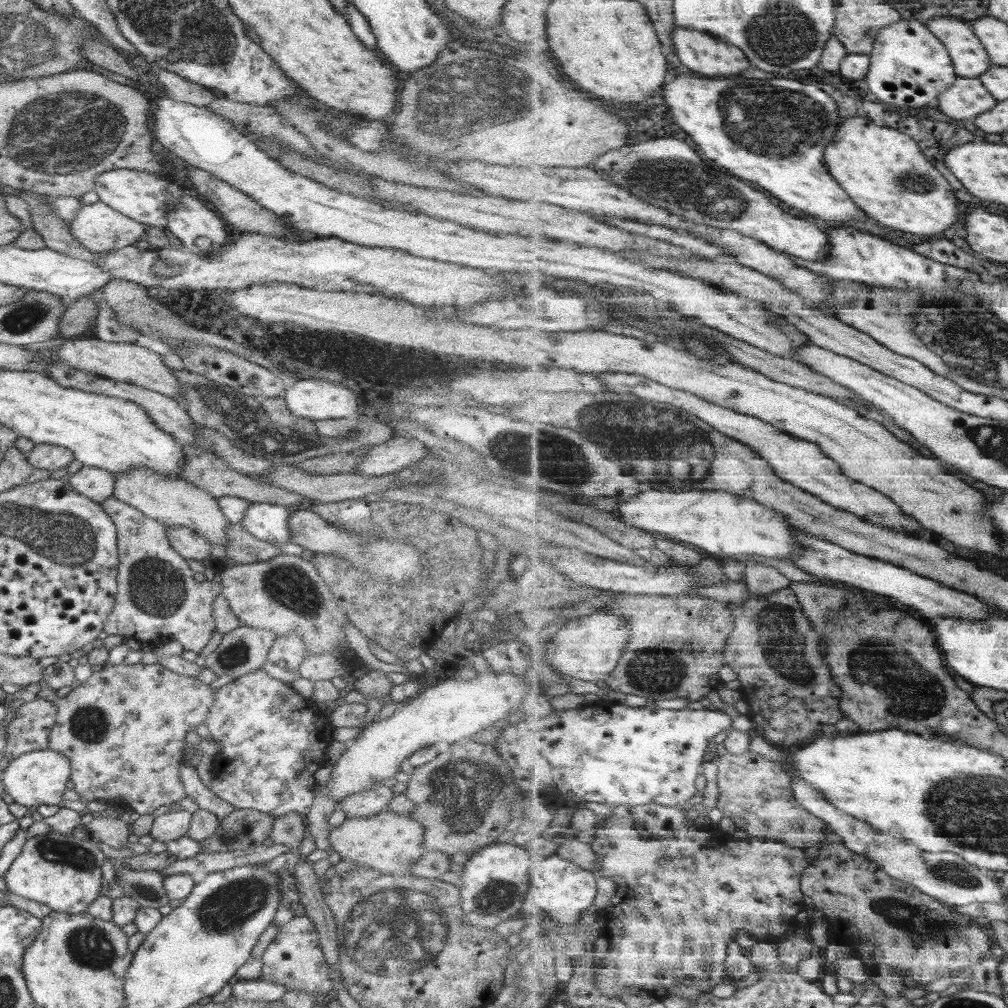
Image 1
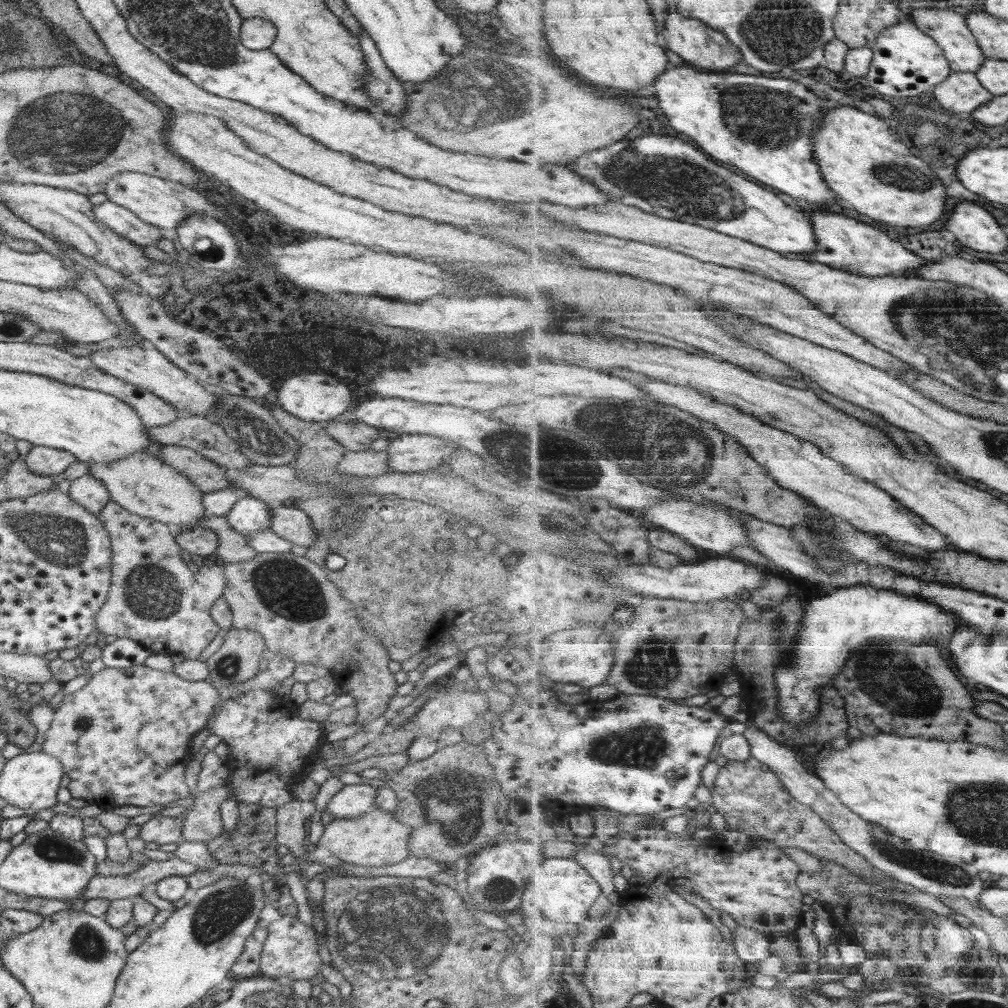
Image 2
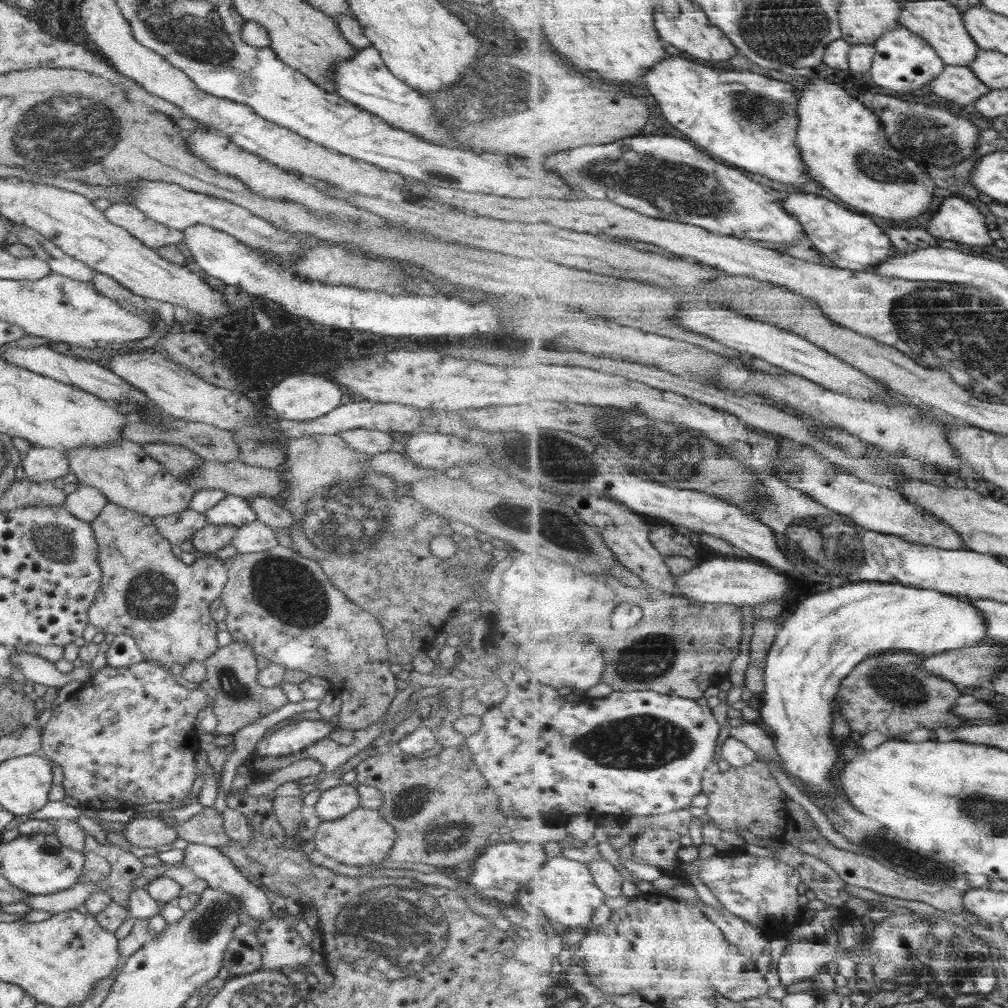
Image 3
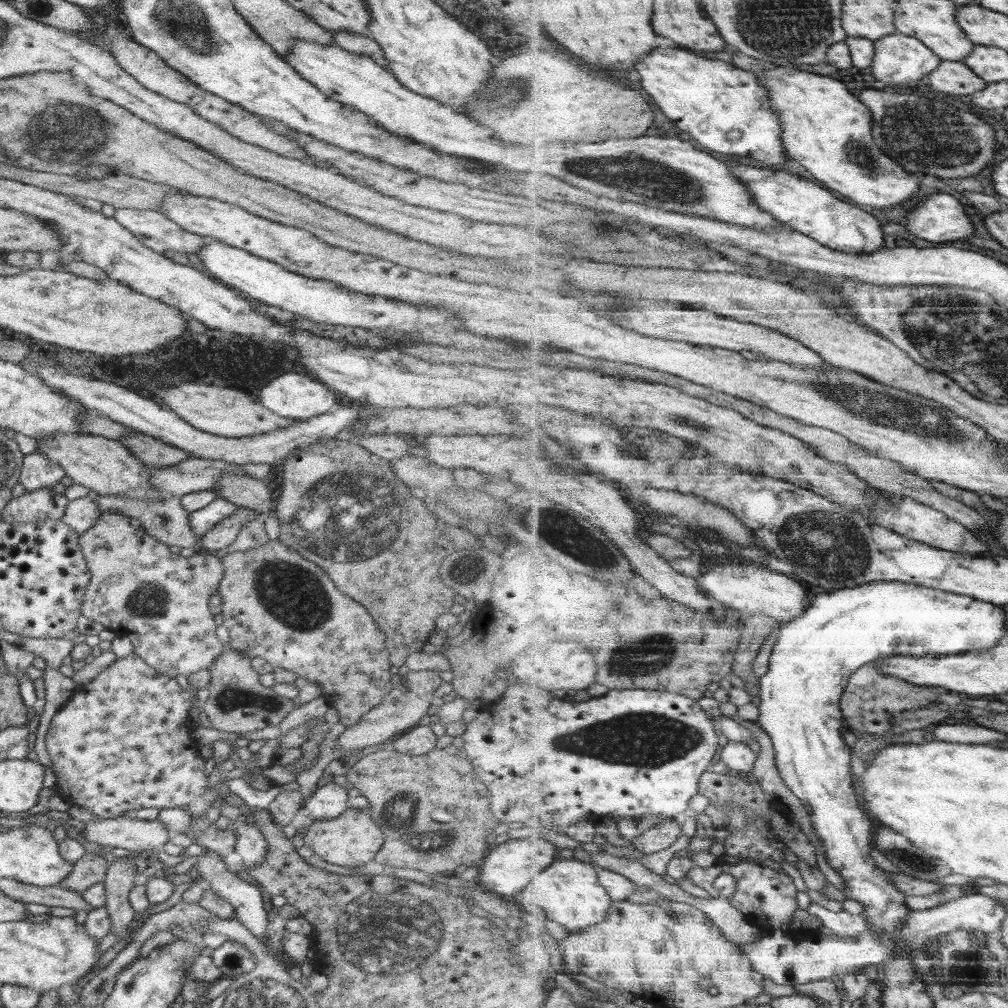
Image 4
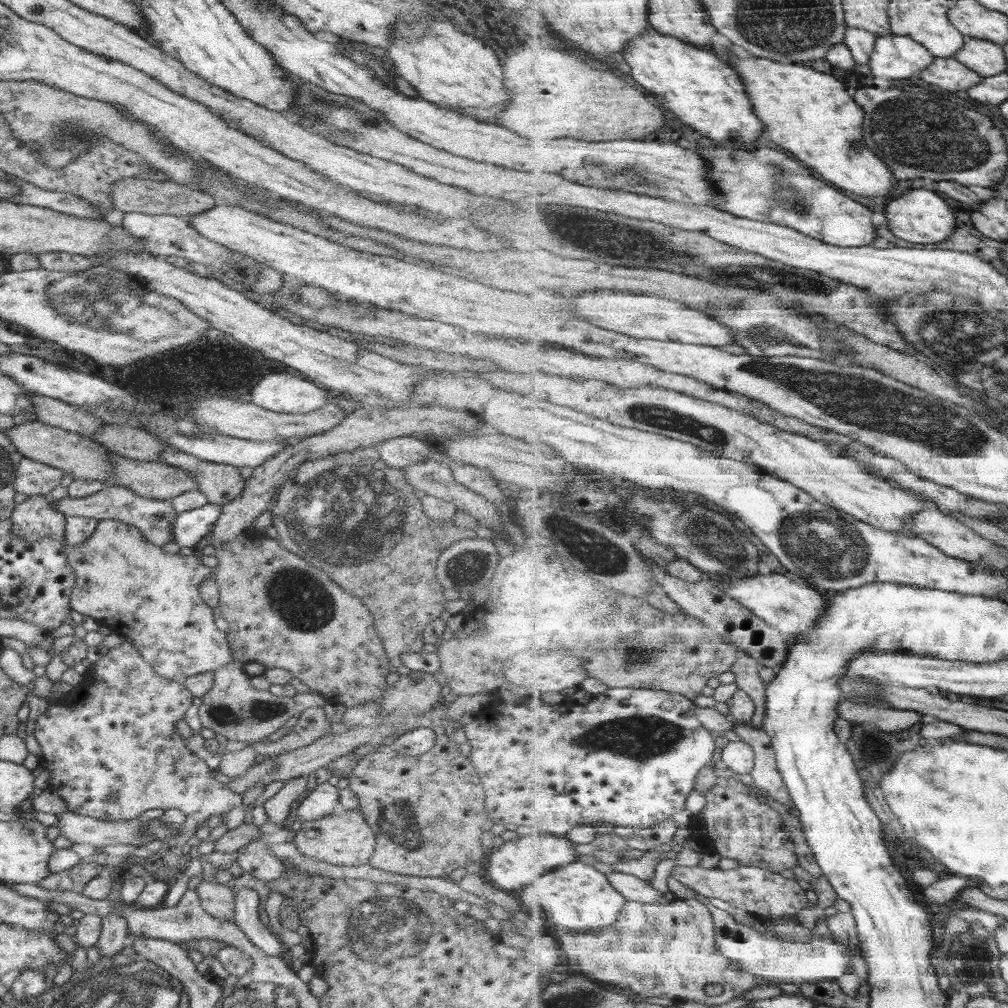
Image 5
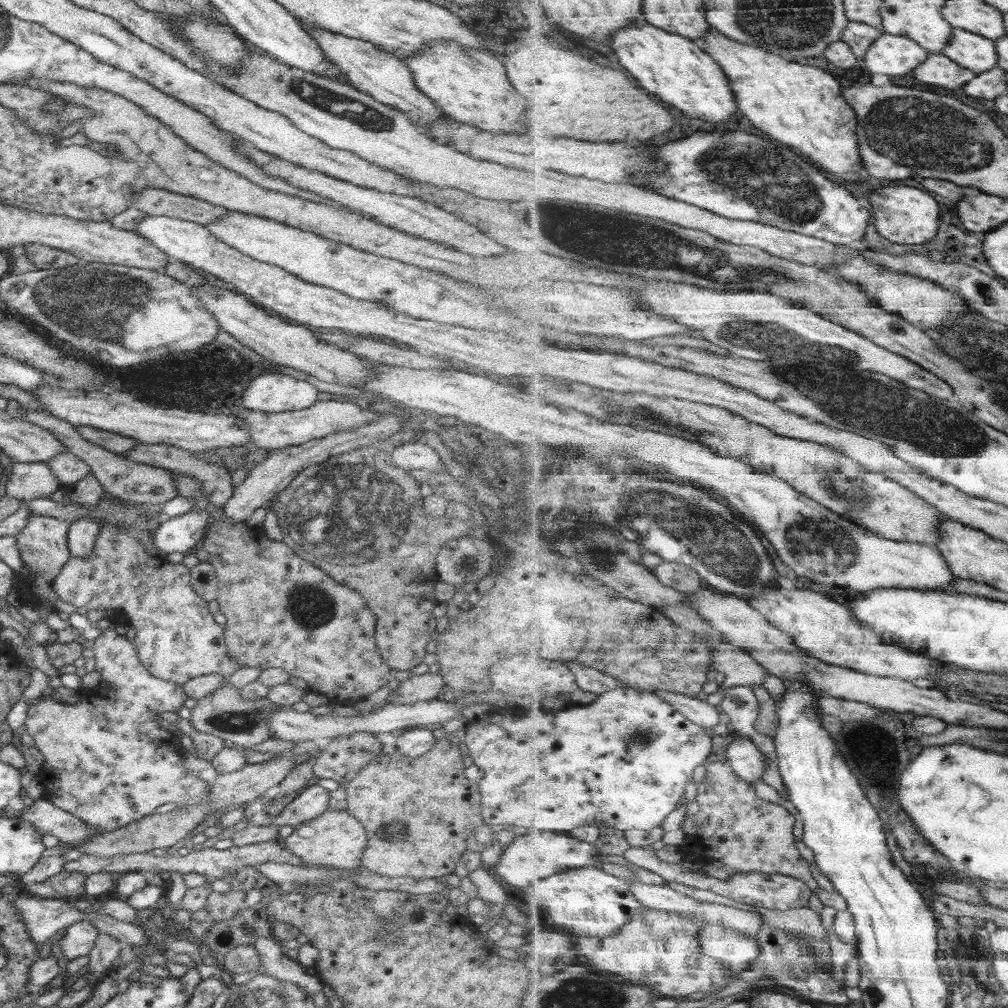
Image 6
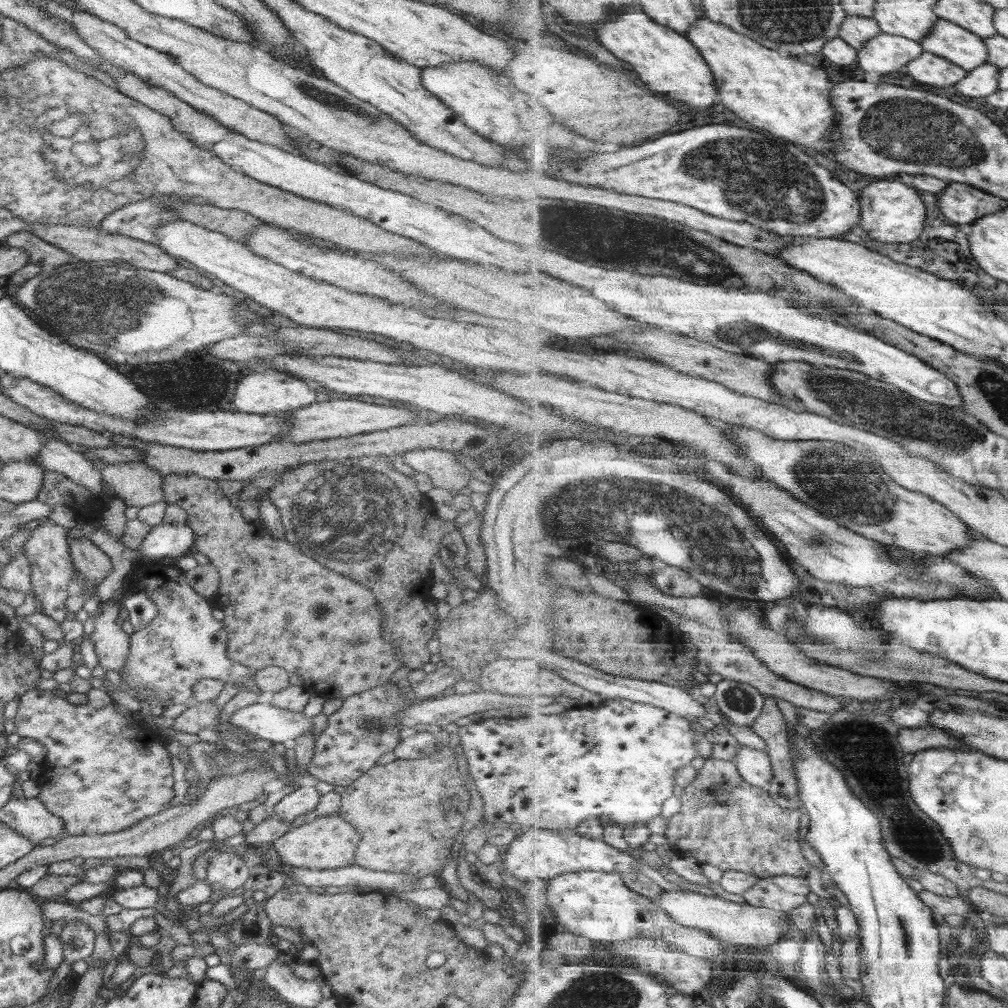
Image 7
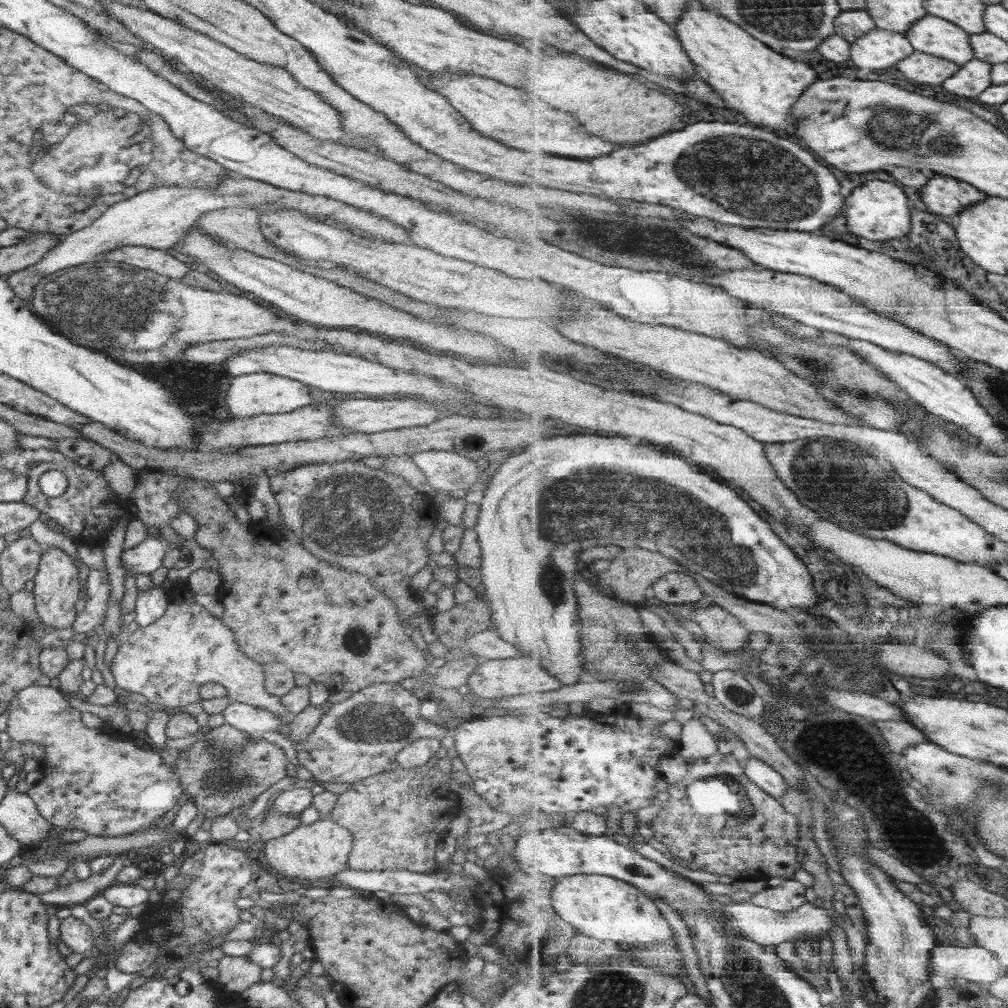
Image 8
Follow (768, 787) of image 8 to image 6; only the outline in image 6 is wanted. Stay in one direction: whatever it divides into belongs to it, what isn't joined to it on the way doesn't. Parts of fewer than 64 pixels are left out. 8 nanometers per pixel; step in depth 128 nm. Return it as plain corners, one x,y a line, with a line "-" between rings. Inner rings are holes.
750,738
734,740
727,748
725,759
744,780
753,783
762,781
766,762
758,745

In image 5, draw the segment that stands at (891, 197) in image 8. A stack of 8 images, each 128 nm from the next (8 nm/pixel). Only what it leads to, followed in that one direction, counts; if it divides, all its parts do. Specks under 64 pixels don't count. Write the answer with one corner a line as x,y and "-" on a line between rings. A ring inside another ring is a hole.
912,190
907,194
902,194
893,198
885,206
888,218
888,228
892,230
898,238
916,242
916,244
934,244
934,242
944,242
948,240
958,228
958,220
952,206
937,194
936,191

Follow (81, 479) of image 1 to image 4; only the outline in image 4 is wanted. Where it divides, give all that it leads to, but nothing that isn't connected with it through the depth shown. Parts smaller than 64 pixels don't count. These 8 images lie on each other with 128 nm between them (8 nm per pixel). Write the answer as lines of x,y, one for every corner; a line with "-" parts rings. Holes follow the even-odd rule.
91,493
86,497
70,501
66,507
65,515
61,518
66,526
80,535
92,528
101,515
101,510
95,502
95,495

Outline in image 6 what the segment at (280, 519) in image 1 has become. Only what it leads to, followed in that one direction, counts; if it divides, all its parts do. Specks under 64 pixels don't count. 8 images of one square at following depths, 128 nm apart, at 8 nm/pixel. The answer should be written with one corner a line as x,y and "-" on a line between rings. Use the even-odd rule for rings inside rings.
193,509
186,514
165,520
155,528
153,543
158,550
169,554
186,552
190,548
199,547
200,539
205,535
209,516
213,513

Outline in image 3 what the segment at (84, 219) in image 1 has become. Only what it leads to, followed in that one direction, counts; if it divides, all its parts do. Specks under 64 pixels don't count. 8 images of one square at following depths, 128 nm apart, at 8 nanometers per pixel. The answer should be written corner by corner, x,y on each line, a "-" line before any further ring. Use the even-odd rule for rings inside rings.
111,203
103,213
112,224
121,226
140,240
142,244
153,249
169,244
180,244
185,237
183,231
177,231
149,219
132,204

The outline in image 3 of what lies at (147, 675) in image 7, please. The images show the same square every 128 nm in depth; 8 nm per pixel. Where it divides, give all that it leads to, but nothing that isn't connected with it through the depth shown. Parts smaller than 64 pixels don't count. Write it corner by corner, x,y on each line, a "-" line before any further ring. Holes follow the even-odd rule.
108,502
104,505
102,512
91,522
91,527
95,532
95,541
99,548
97,555
103,577
99,591
96,593
93,603
87,610
89,623
96,628
102,628
104,632
110,634
131,636
136,641
137,647
142,651
143,660
155,660
156,662
159,662
164,669
170,668
174,662
186,665
194,660
203,662
207,658
210,658
219,647
216,640
216,633
222,627
210,616
209,611
210,603
213,600
220,598
222,591
224,590
224,585
227,583
227,569
223,566
222,555
220,554
216,558
198,558
196,564
187,566
182,560
174,556
171,549
173,546
167,538
164,538
157,532
156,527
153,525
152,517
140,514
129,508
122,508
120,505
114,504
113,502

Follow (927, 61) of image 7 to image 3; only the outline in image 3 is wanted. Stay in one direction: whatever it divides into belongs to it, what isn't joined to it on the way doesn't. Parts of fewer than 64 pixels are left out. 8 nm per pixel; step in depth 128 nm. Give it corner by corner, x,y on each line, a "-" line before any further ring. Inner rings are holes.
948,65
930,85
942,98
950,98
960,104
970,104
970,108
974,108
979,98
991,92
991,88
971,67
962,65

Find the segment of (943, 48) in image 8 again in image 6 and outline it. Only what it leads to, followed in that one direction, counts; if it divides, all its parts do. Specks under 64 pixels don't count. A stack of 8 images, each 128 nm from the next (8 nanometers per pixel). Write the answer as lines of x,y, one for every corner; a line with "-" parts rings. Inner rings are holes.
954,27
954,36
950,44
943,53
978,74
1000,67
999,47
995,40

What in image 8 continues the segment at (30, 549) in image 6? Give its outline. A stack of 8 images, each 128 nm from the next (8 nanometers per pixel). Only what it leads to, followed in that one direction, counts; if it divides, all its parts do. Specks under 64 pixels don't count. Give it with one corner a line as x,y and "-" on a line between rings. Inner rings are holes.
55,546
42,550
38,573
34,578
35,611
38,618
52,628
70,629
76,620
76,602
80,592
79,570
72,557

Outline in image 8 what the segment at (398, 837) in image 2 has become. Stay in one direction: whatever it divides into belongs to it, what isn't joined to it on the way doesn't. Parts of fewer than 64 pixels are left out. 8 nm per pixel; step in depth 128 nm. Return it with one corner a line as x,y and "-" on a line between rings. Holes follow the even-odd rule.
327,817
319,819
309,826
298,826
288,835
268,840
264,852
266,860
279,876
308,882
318,878
335,876
348,869
349,852
354,846
354,835
344,827
336,824

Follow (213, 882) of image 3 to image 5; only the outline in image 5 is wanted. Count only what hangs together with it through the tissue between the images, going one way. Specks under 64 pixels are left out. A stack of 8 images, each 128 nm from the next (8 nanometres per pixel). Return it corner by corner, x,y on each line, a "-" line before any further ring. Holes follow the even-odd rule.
244,886
234,890
235,919
234,923
258,947
266,956
280,956
282,942
279,937
270,932
260,923
258,908
260,906
259,895
256,890

